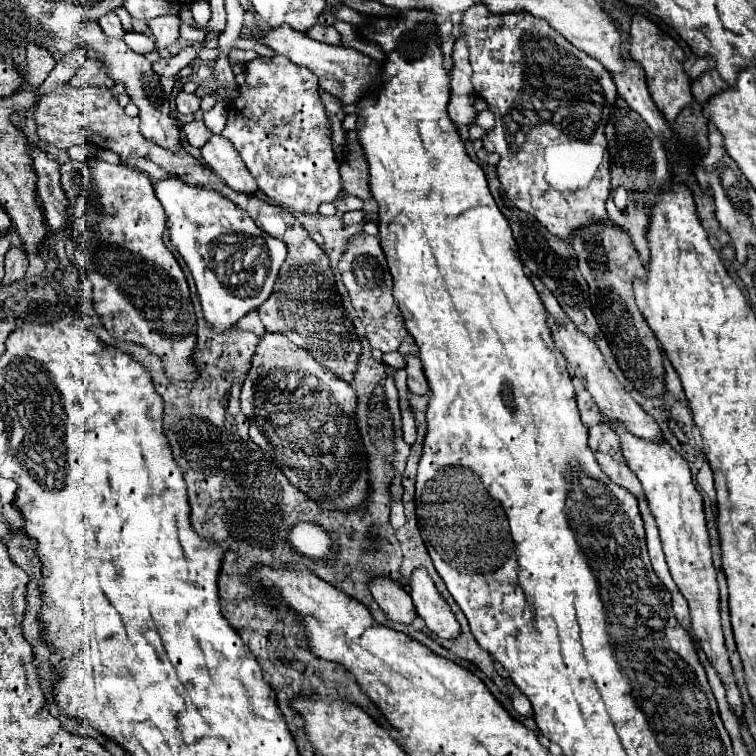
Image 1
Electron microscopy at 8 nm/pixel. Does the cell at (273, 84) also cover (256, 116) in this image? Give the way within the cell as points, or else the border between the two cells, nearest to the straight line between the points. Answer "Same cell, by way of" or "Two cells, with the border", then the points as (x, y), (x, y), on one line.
Same cell, by way of (266, 93), (254, 106)

